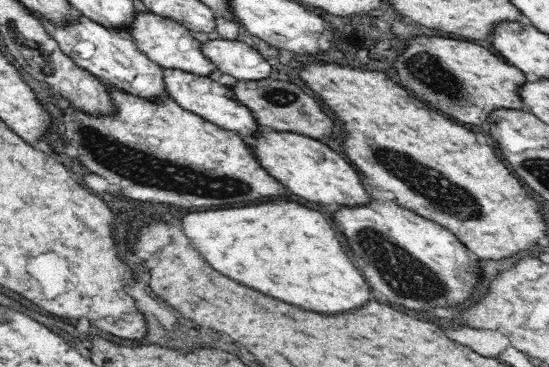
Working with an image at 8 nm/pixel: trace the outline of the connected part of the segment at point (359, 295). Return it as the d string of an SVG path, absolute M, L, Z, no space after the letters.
M273 200L273 202L255 204L255 206L243 206L243 208L191 212L181 218L181 228L213 268L267 296L273 296L283 302L289 302L307 310L315 310L321 314L347 312L371 300L369 286L361 278L361 272L351 264L349 256L343 252L343 246L337 240L325 216L317 210L309 210L291 200Z

